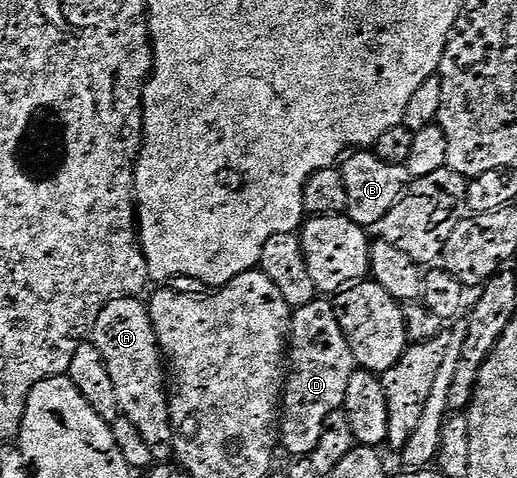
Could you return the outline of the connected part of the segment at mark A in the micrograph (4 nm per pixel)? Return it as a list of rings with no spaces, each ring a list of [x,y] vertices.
[[[136,297],[112,300],[94,320],[91,342],[107,366],[122,417],[127,418],[144,444],[153,451],[154,459],[166,459],[170,455],[173,440],[167,372],[148,305]]]

